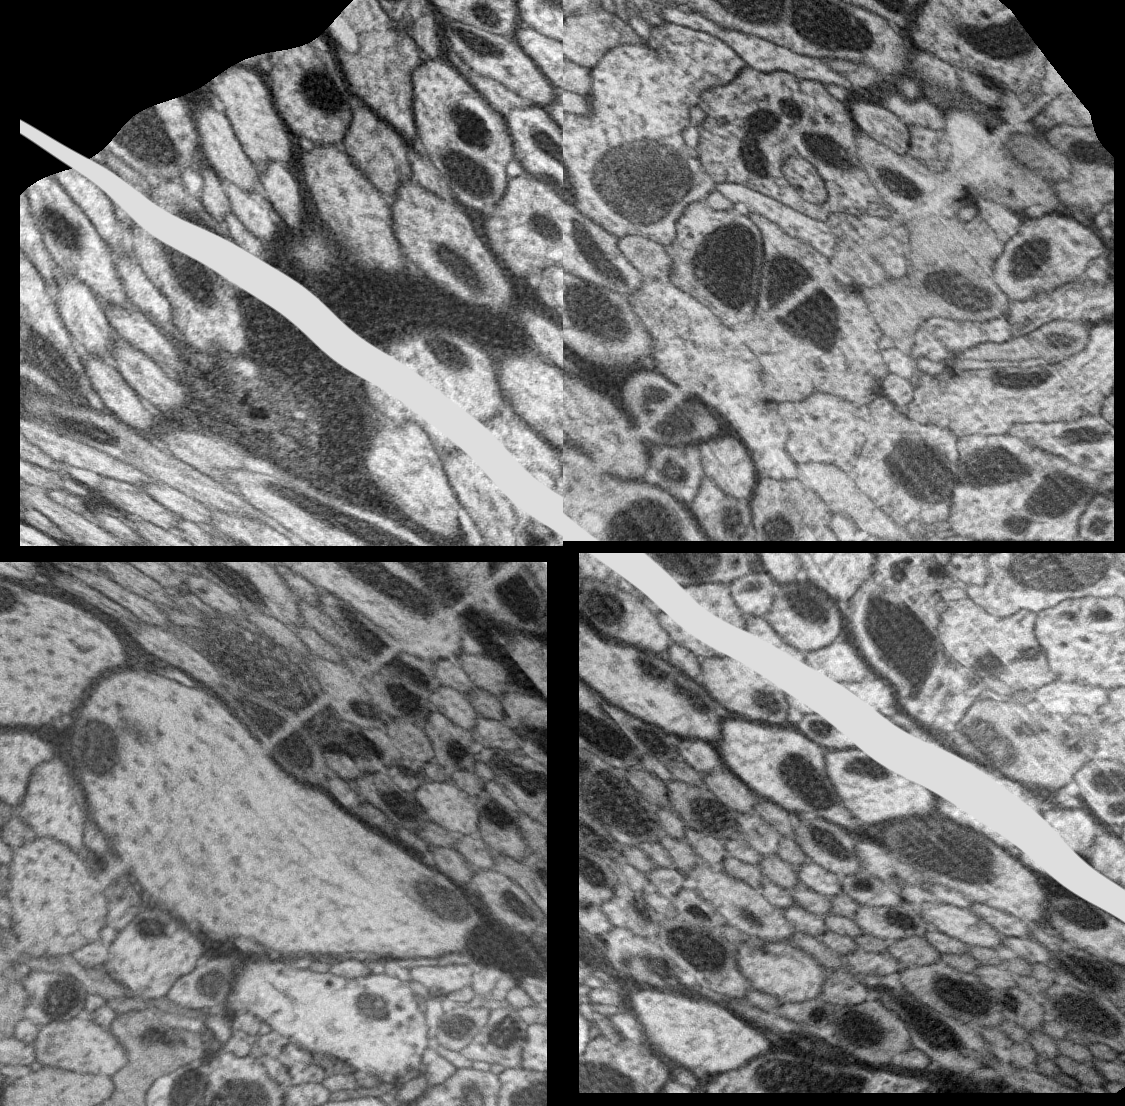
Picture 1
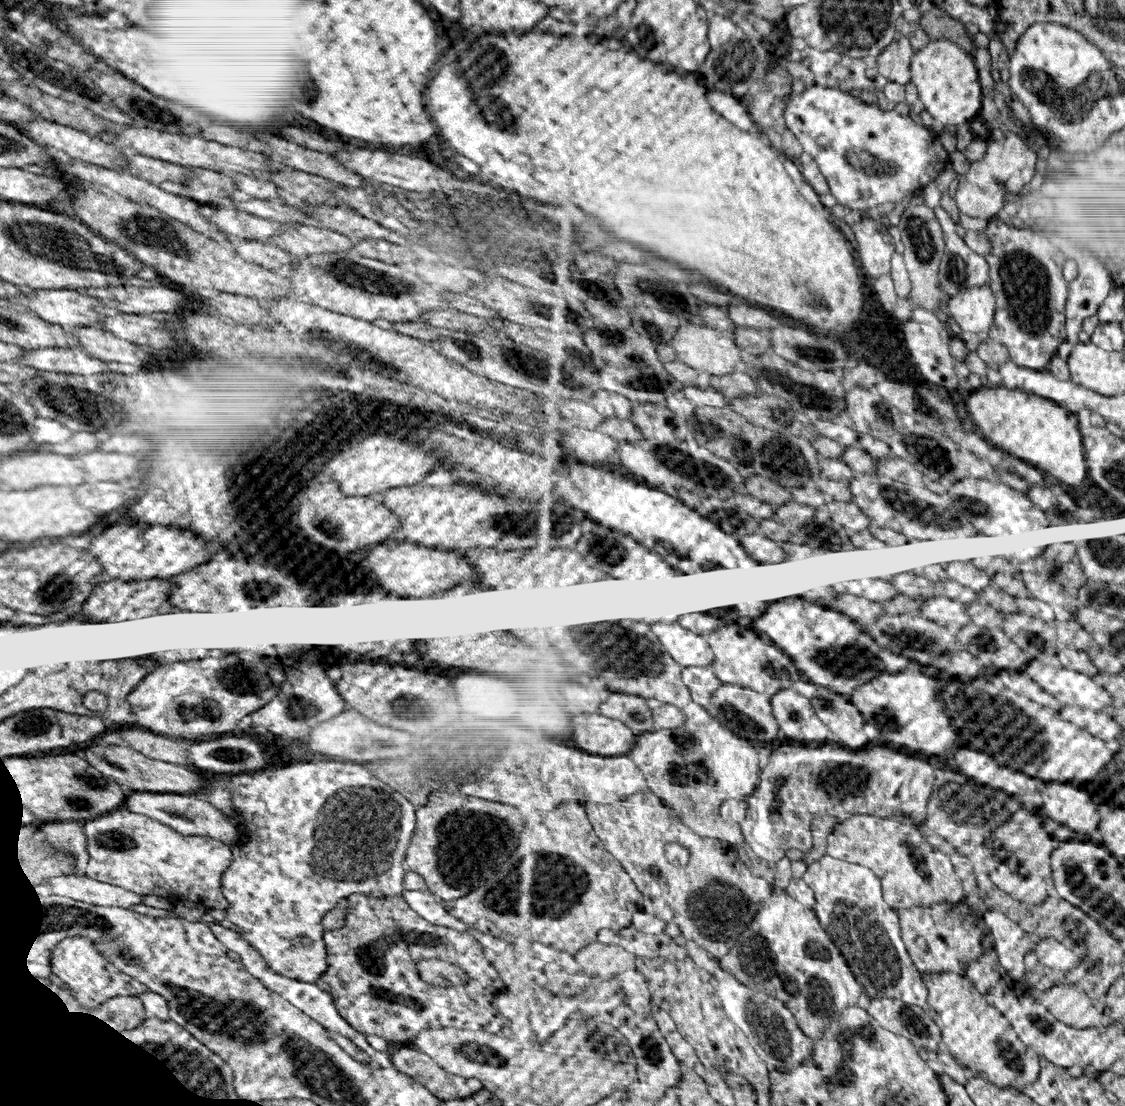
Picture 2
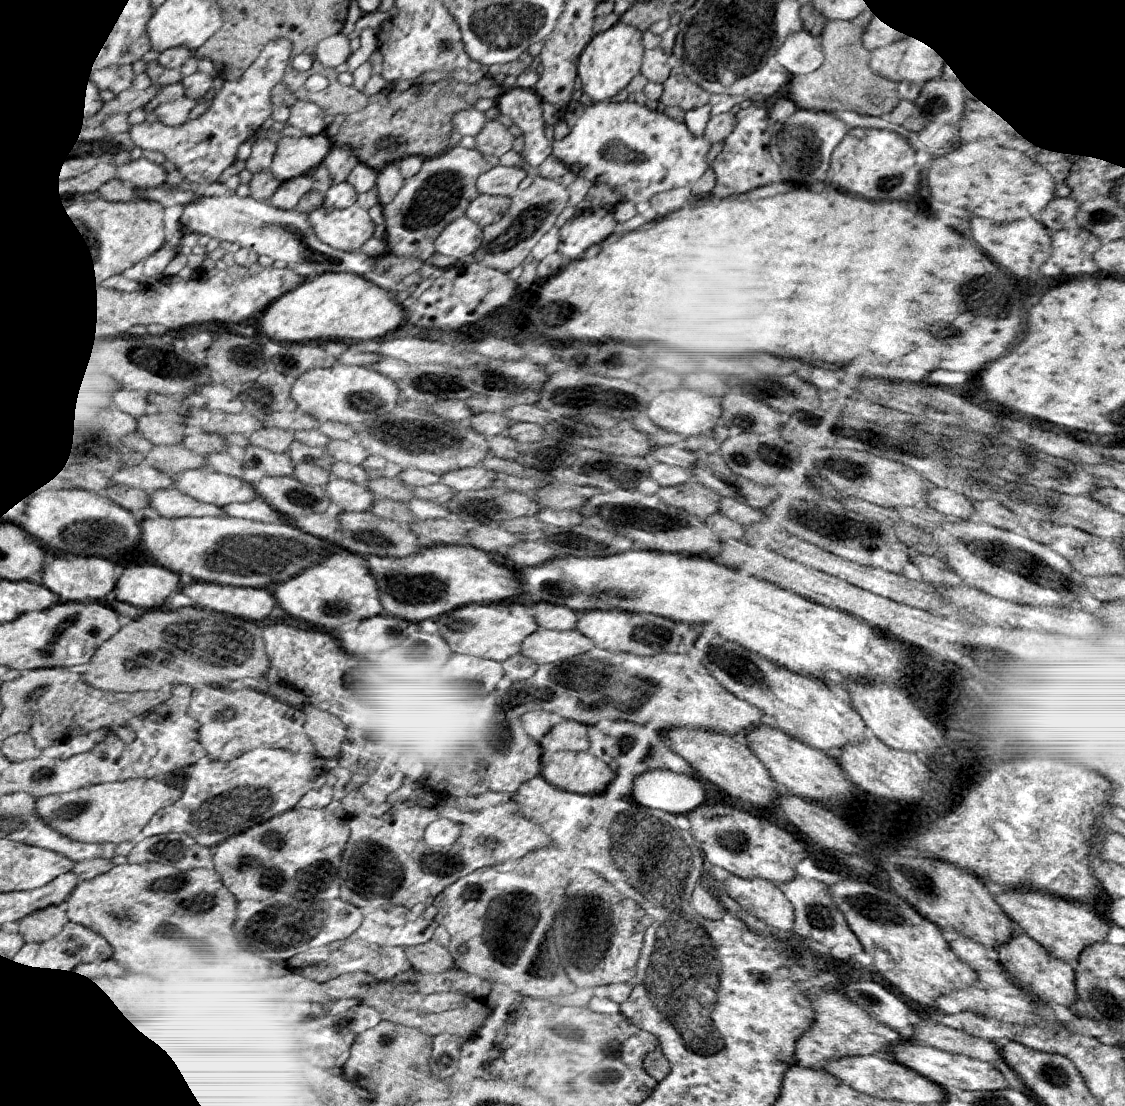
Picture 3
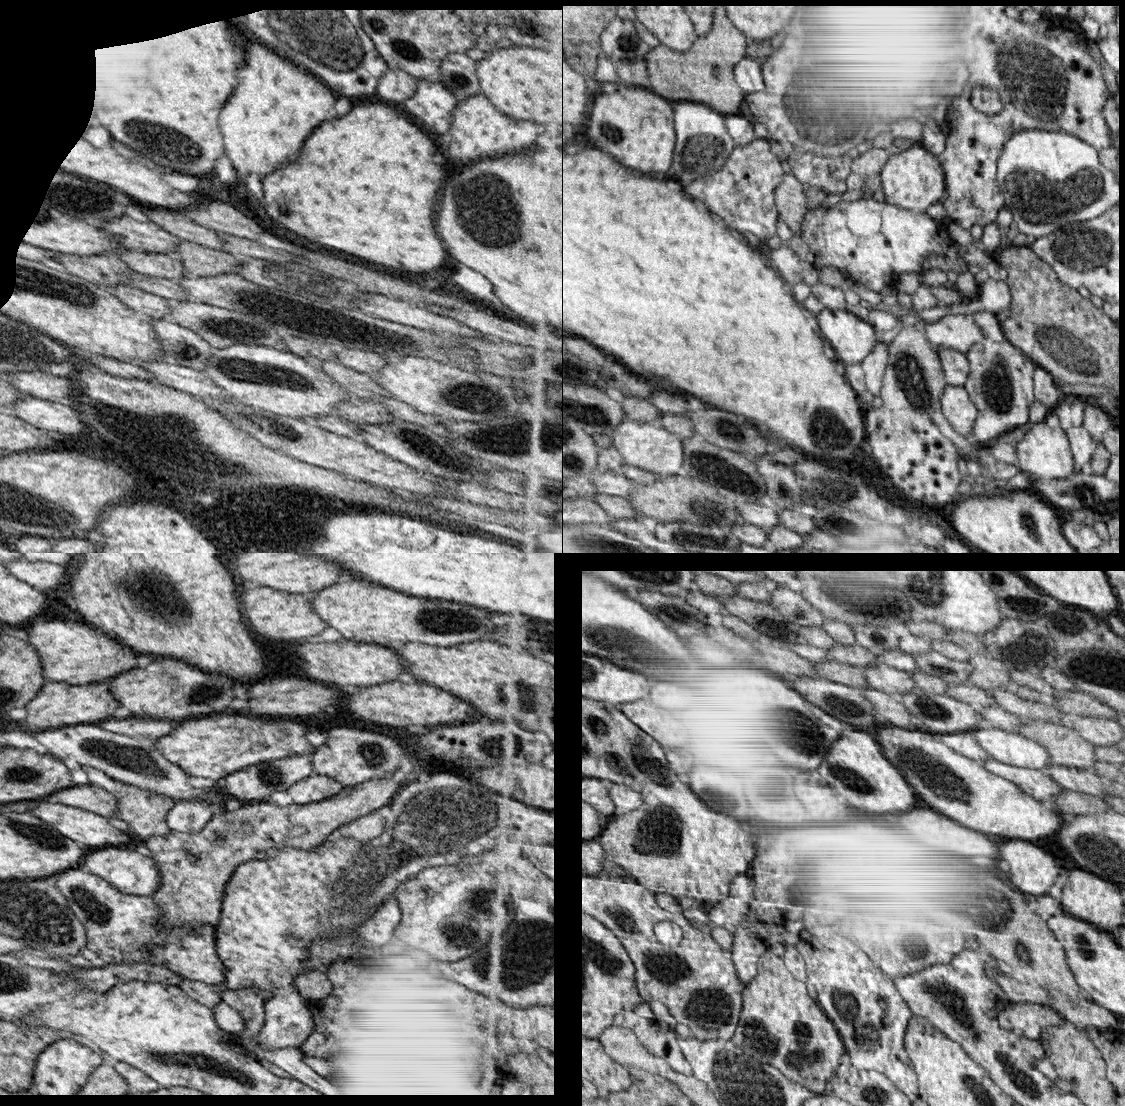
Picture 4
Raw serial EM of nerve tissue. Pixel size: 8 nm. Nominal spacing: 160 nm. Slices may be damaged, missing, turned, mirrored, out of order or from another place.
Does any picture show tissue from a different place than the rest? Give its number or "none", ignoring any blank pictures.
none

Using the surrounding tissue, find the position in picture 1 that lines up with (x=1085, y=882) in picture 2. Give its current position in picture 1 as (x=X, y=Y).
(x=1122, y=786)

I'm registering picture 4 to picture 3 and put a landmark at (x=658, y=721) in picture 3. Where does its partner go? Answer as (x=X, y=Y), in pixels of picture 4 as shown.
(x=508, y=704)

